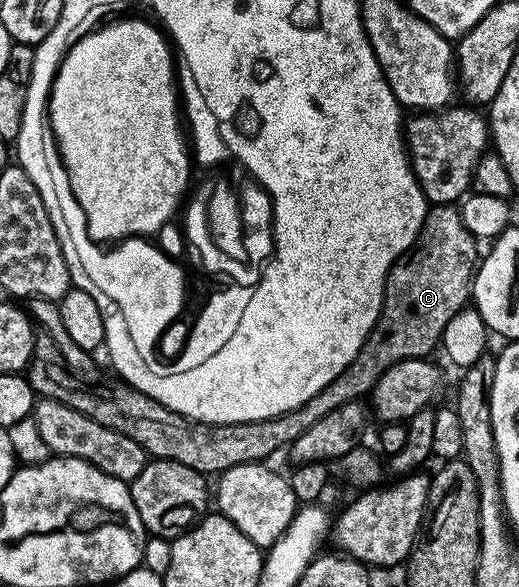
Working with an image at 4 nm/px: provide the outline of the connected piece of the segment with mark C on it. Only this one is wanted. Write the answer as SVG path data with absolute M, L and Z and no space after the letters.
M429 206L420 235L408 250L400 254L384 279L380 316L354 361L350 361L350 365L346 365L346 369L342 369L342 373L334 377L326 389L314 393L306 405L298 405L298 409L290 409L276 419L199 423L197 419L187 419L166 409L166 405L146 397L146 393L123 381L116 381L113 387L95 387L92 381L85 381L65 367L62 353L58 353L58 345L54 345L54 341L43 333L37 334L36 348L32 360L28 362L26 378L40 399L62 401L62 405L78 409L78 413L90 417L90 421L98 421L98 425L106 425L106 429L114 429L114 433L122 433L122 437L138 441L138 445L142 445L152 459L190 465L190 469L199 471L205 477L234 469L234 465L262 463L271 460L275 451L283 452L291 447L298 437L302 437L302 433L306 433L306 429L322 421L322 417L334 413L334 409L363 400L374 389L382 373L398 365L398 361L423 359L441 346L446 325L450 325L450 317L469 306L473 276L478 266L476 245L478 239L463 223L461 212L455 206Z

